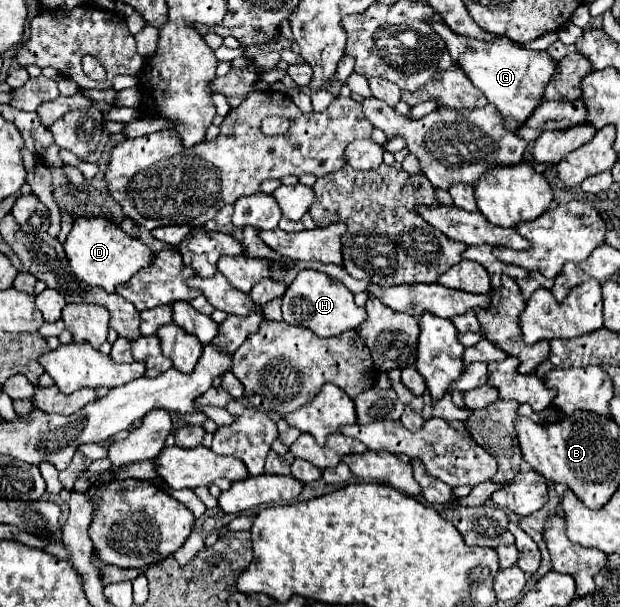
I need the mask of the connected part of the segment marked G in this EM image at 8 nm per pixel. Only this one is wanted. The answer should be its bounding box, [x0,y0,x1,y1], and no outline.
[432,23,558,131]

